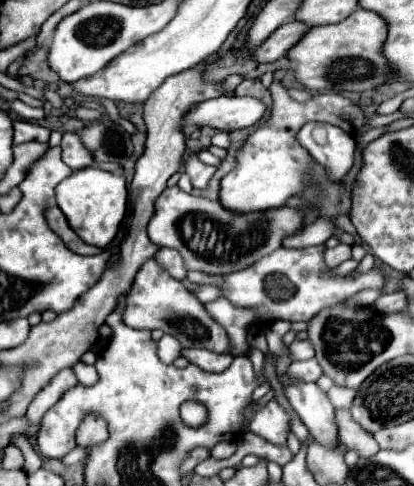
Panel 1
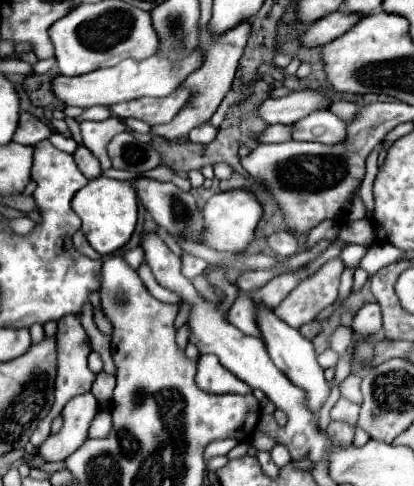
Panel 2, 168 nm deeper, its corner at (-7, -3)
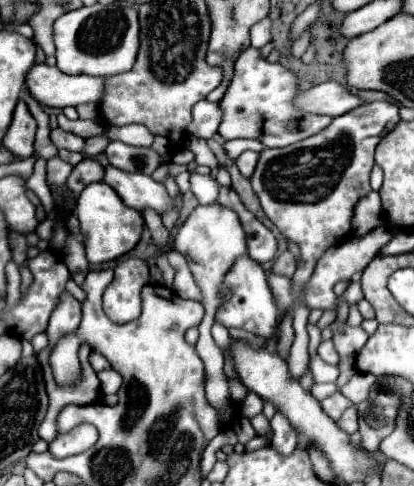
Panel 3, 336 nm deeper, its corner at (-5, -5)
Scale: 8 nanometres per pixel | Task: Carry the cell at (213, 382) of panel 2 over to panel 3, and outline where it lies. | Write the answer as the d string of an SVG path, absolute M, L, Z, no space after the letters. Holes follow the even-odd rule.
M226 378L230 384L230 396L234 396L234 402L242 402L242 398L246 398L248 390L246 386L238 380L238 378Z

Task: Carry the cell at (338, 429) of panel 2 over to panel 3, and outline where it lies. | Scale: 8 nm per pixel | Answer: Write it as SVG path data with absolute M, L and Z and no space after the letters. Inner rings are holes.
M350 406L342 416L340 416L340 420L336 422L344 432L348 432L348 434L352 434L352 432L356 432L358 430L358 414L356 414L356 406Z

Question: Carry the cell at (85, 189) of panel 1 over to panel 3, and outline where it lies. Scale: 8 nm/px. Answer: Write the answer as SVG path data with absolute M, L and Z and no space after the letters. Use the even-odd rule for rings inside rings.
M94 182L82 190L76 202L74 214L80 220L80 230L84 236L84 248L86 258L90 264L102 264L108 260L114 260L126 252L130 252L136 242L140 240L144 220L142 214L134 208L128 208L120 196L106 184L106 182Z

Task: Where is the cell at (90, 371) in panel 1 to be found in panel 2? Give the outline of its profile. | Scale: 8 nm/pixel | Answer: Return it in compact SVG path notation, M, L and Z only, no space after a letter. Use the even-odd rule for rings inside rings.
M100 372L96 382L92 384L92 394L96 396L96 400L100 402L102 408L106 408L112 400L112 392L114 392L114 384L116 384L116 378L106 374L106 372Z

